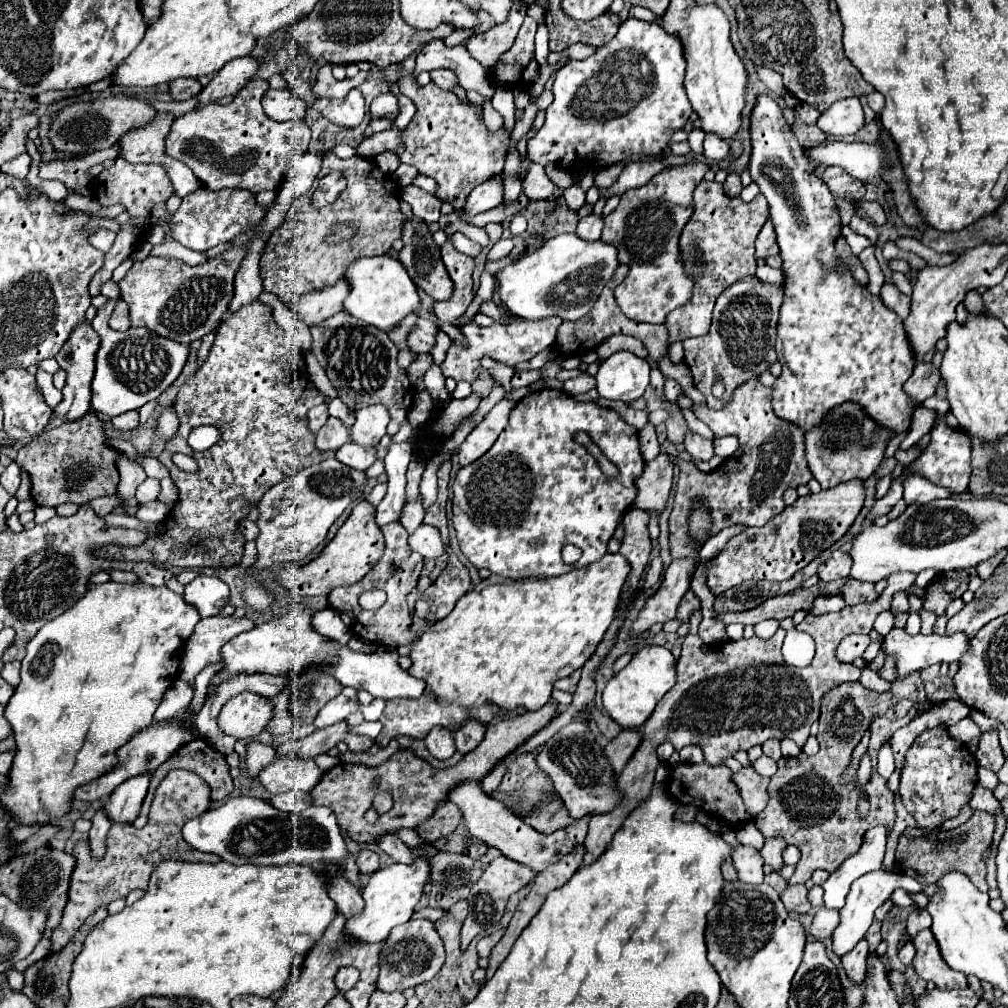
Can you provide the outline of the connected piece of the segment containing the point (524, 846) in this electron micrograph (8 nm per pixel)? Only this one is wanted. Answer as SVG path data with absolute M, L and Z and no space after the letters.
M472 781L452 789L452 793L448 793L448 799L460 807L466 827L470 829L470 833L476 839L484 841L488 847L496 847L498 851L502 851L502 855L512 857L518 863L532 867L532 871L536 871L536 873L546 871L548 865L552 865L560 857L572 853L576 845L582 845L586 831L588 831L588 821L590 821L590 817L584 817L584 821L574 821L574 825L570 825L568 829L560 829L552 835L542 835L536 829L532 829L530 825L522 823L516 815L512 815L500 801L490 799L480 789L480 783L472 783Z

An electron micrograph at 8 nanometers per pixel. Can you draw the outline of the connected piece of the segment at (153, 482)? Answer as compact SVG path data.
M148 477L148 479L138 487L136 499L138 499L138 501L152 501L152 499L158 497L158 493L160 493L160 483L158 483L158 479L150 479L150 477Z

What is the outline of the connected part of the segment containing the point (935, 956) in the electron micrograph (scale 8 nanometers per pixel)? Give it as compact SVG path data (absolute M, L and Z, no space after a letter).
M924 929L916 937L912 937L912 943L916 947L912 965L924 981L934 981L938 989L960 989L968 985L966 975L950 969L940 957L940 949L930 929Z

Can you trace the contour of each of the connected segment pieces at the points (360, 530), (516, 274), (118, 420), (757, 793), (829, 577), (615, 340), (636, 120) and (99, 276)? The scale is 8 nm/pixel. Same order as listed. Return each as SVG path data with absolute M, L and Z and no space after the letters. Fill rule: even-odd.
M360 501L352 509L346 523L338 529L334 539L322 549L318 557L314 557L306 565L294 565L294 567L278 571L276 581L298 597L328 595L336 587L360 581L368 573L368 569L372 569L374 561L382 557L382 551L384 551L384 537L382 537L380 527L374 521L374 515L376 515L376 509L370 503Z
M566 233L544 241L544 245L536 251L506 265L494 273L494 279L498 281L498 295L508 313L532 321L552 315L564 321L578 321L592 309L616 267L618 261L614 245L604 245L602 241L580 241L580 237ZM562 285L566 293L560 295L558 287Z
M128 411L124 415L118 415L112 419L112 425L114 429L118 431L130 431L134 427L138 427L138 411Z
M746 765L738 773L732 775L732 783L738 787L738 793L746 805L746 809L750 811L750 815L756 817L768 803L766 787L768 787L770 779L758 775L752 765Z
M832 551L830 557L818 567L818 579L828 583L834 579L848 577L848 569L852 567L852 561L848 561L848 553L844 551Z
M617 334L602 342L596 350L599 358L605 360L617 351L626 350L636 356L643 355L643 350L647 350L643 343L632 336Z
M628 19L628 21L624 21L624 23L620 25L616 37L614 37L608 45L596 49L596 53L590 55L590 57L584 59L584 61L574 61L574 59L572 59L568 65L564 65L564 67L558 71L558 75L556 75L556 79L554 79L554 87L552 87L552 91L554 91L554 101L552 101L552 105L550 105L548 111L546 111L546 121L544 121L540 133L536 133L536 137L528 139L526 157L522 159L522 165L520 165L520 171L518 171L518 179L524 179L524 177L526 177L530 163L538 163L538 165L542 165L542 167L546 167L548 163L554 163L554 165L566 169L570 175L576 175L576 173L582 171L584 163L590 165L590 167L608 167L608 165L612 165L612 163L626 161L626 159L630 159L632 155L658 155L658 153L662 153L664 149L668 149L670 135L672 135L674 131L678 131L678 129L684 129L686 121L688 121L690 115L692 115L692 107L690 107L690 101L688 101L688 97L686 97L686 93L684 93L682 81L684 81L684 55L682 55L680 39L670 37L670 35L664 33L664 29L660 29L656 23L638 21L638 19Z
M116 159L114 167L104 169L96 179L94 179L94 195L96 201L102 207L110 207L110 205L124 205L126 211L130 213L130 219L120 227L120 231L116 233L116 241L112 245L112 249L104 255L104 265L100 267L100 271L92 277L90 283L90 293L100 293L100 287L104 281L112 279L112 271L124 261L128 259L135 249L135 243L143 232L150 230L149 223L153 223L153 227L158 225L162 220L169 221L170 215L166 211L166 201L172 195L172 183L170 177L166 173L166 169L162 165L150 163L150 165L132 165L124 159Z

